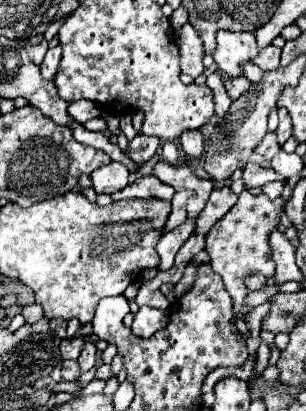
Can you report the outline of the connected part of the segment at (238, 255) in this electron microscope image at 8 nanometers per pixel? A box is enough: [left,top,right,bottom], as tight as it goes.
[206,192,284,314]

